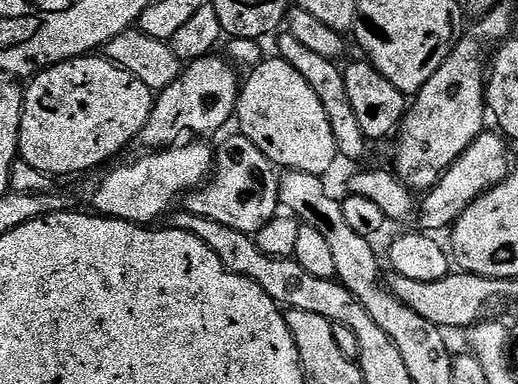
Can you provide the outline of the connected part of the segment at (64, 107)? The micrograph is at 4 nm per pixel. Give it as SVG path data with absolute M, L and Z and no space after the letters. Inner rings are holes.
M85 56L59 62L41 70L27 83L24 91L24 111L20 129L19 157L26 164L38 168L43 174L80 174L92 170L120 154L131 142L140 137L142 128L152 111L154 91L138 76L126 72L104 56Z

